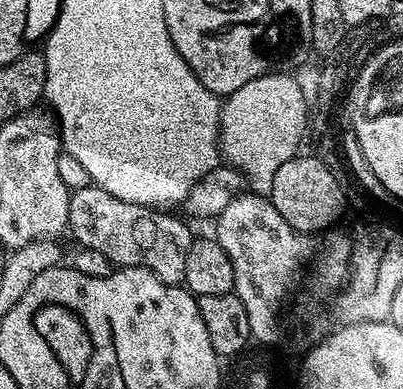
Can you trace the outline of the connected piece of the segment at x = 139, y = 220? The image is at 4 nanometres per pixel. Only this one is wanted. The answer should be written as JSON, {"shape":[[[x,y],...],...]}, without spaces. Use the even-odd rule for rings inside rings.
{"shape":[[[93,183],[69,196],[67,232],[72,233],[77,246],[99,251],[112,261],[113,266],[137,265],[158,275],[162,283],[184,285],[186,255],[190,255],[194,233],[188,230],[186,222],[170,214],[151,209],[149,205],[118,199]]]}

